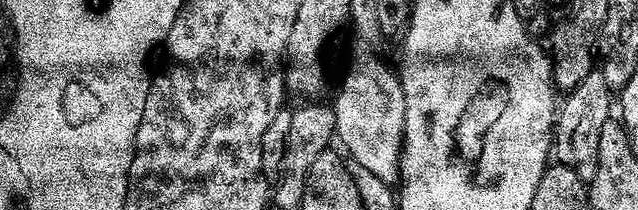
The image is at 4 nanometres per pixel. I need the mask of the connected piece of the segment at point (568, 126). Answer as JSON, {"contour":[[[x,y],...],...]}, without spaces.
{"contour":[[[593,71],[562,98],[555,115],[553,157],[558,164],[571,167],[583,181],[591,182],[597,171],[597,143],[601,143],[601,127],[613,113],[613,90],[605,83],[602,71]]]}

